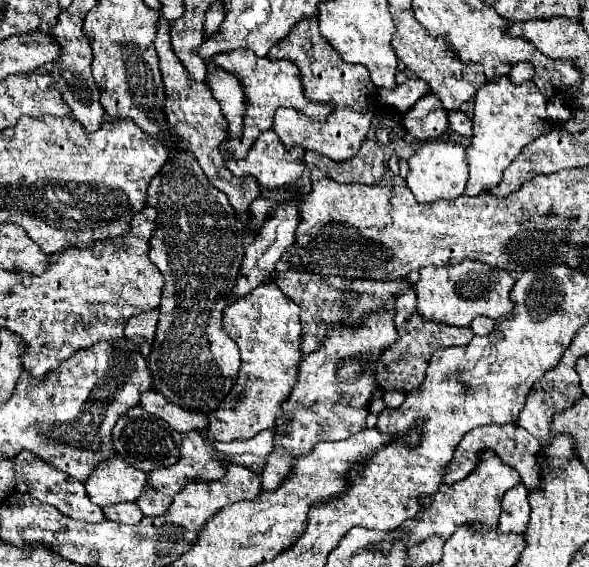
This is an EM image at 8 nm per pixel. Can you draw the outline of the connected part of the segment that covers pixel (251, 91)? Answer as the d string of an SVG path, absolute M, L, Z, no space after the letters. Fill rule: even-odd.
M232 50L226 54L218 54L216 58L212 58L222 70L238 76L240 80L244 80L244 92L248 98L248 106L246 106L246 116L244 116L244 134L240 138L234 140L224 140L222 144L222 156L228 158L232 154L232 158L244 158L250 150L250 146L254 144L254 140L258 138L260 132L266 132L272 128L274 122L274 112L280 106L290 106L296 108L298 112L306 114L312 120L326 120L328 114L332 112L332 106L328 104L314 104L308 98L304 98L304 88L300 82L300 70L298 66L294 66L294 62L288 60L268 60L268 58L256 58L256 54L252 54L250 50Z

